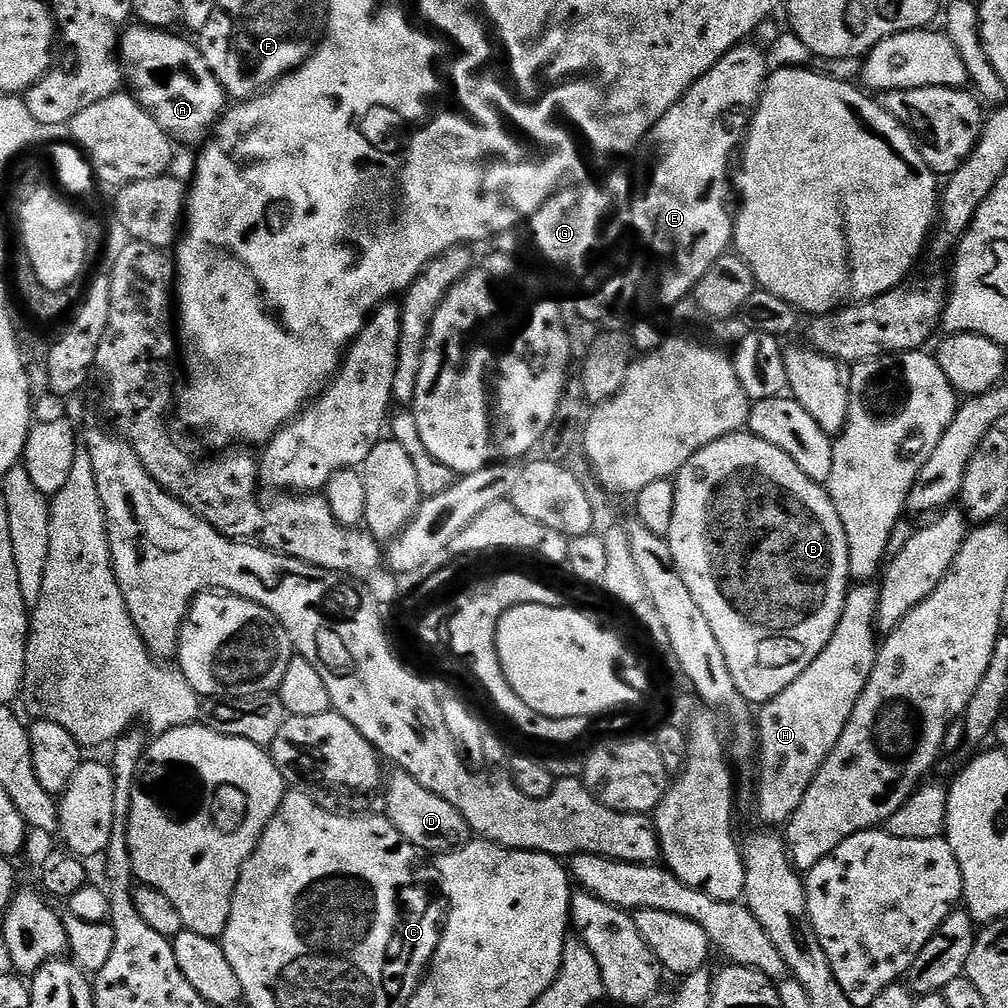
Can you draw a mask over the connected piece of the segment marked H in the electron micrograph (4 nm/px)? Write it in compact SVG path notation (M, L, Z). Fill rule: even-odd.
M856 582L849 587L842 618L828 645L802 670L802 674L782 694L778 694L758 712L758 765L760 781L756 784L756 812L761 825L787 825L794 810L806 798L818 770L830 750L842 738L866 682L876 665L878 651L878 598L880 589L872 582Z

